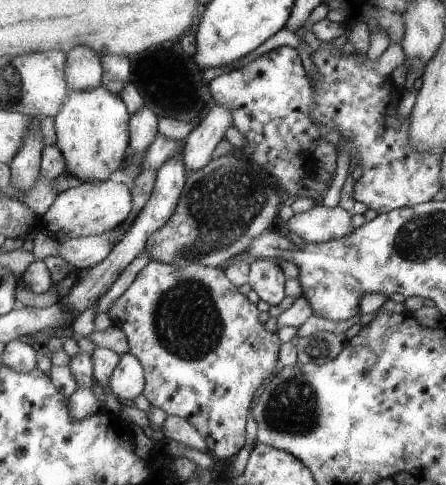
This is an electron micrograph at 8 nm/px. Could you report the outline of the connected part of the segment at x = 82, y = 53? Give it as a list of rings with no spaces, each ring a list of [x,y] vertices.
[[[80,45],[66,55],[66,79],[69,90],[87,91],[102,84],[103,63],[99,53],[87,45]]]

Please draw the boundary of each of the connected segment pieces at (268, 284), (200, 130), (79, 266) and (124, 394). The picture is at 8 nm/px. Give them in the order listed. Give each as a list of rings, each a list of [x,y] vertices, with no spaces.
[[[271,258],[250,260],[249,284],[259,296],[271,307],[277,304],[285,297],[284,284],[286,279],[279,262]]]
[[[216,104],[210,109],[185,139],[181,152],[185,170],[193,173],[208,164],[214,148],[230,126],[233,126],[232,113],[226,107]]]
[[[120,223],[111,231],[99,235],[86,235],[61,242],[59,255],[74,266],[76,270],[82,270],[94,266],[104,260],[110,254],[115,244],[118,244],[129,231]]]
[[[128,352],[120,355],[120,360],[116,368],[112,371],[109,388],[122,400],[133,400],[143,392],[145,374],[143,365],[134,356]]]

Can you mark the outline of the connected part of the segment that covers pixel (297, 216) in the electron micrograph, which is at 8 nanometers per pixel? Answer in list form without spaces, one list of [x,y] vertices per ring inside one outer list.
[[[319,203],[309,211],[294,213],[288,222],[280,222],[279,228],[294,232],[306,243],[325,243],[352,232],[352,217],[340,205],[326,207]]]

